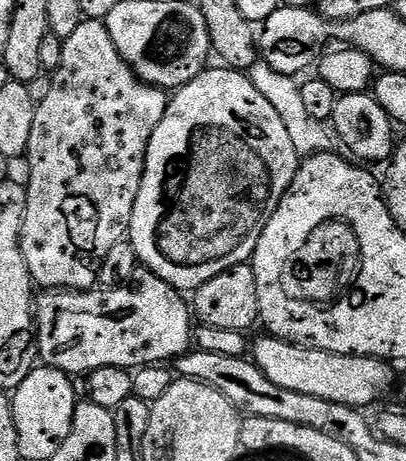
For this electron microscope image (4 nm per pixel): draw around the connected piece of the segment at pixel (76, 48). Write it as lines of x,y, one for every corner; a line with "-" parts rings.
84,18
81,26
69,34
69,38
63,41
61,50
61,62
54,69
51,85
47,93
35,105
35,117
33,118
33,134
29,134
29,146
25,163
31,167
31,173
25,179
27,190
27,205
25,206
25,218
19,245
21,254
25,258
25,266
29,266
29,274
36,285
40,284
43,290
70,290
73,292
85,292
94,289
99,284
99,265
102,264
105,254
117,246
128,235
131,227
131,215
133,214
133,202
137,202
137,190
141,190
141,178
147,161
147,147
153,138
153,130
161,122
161,118
167,109
168,93
161,88
155,88
152,84
139,79
138,71
130,68
121,58
117,46
113,46
113,38
109,38
109,30
106,23
99,18

